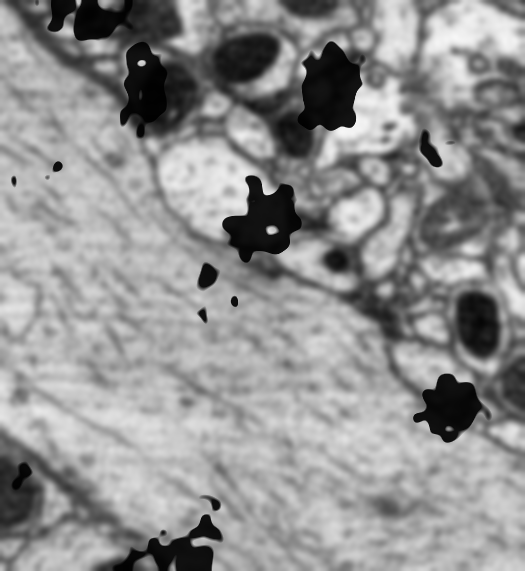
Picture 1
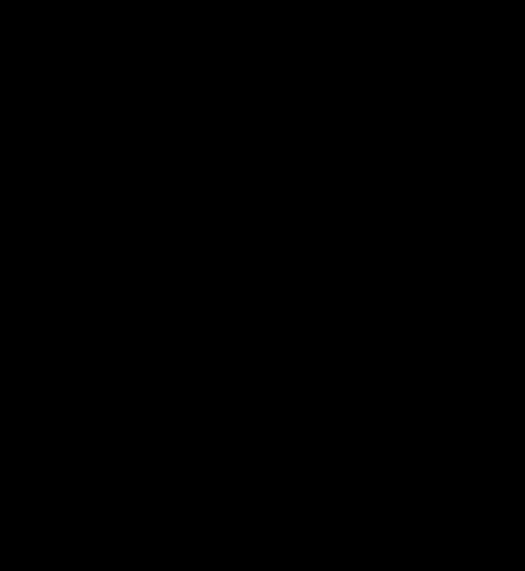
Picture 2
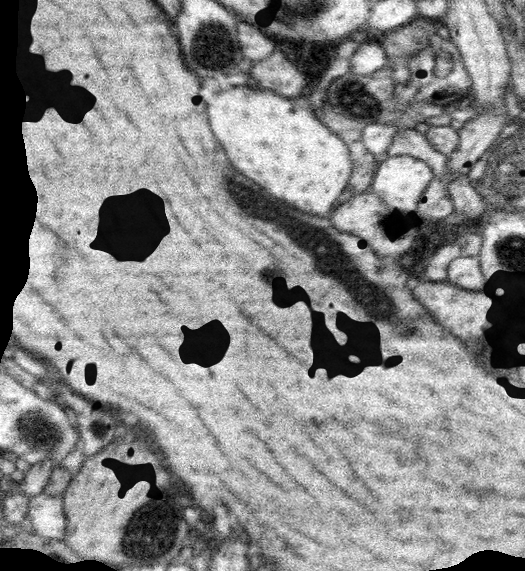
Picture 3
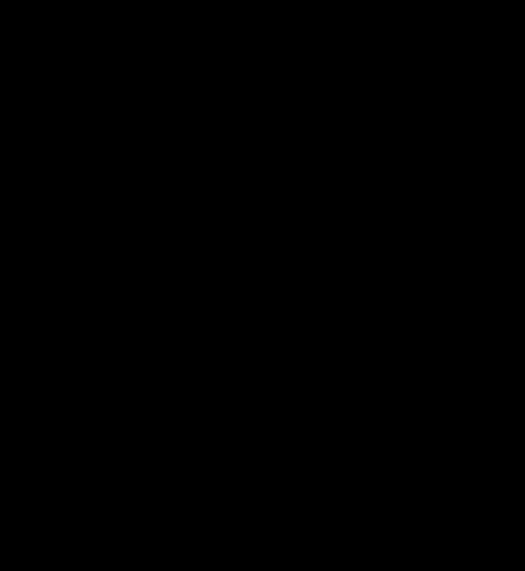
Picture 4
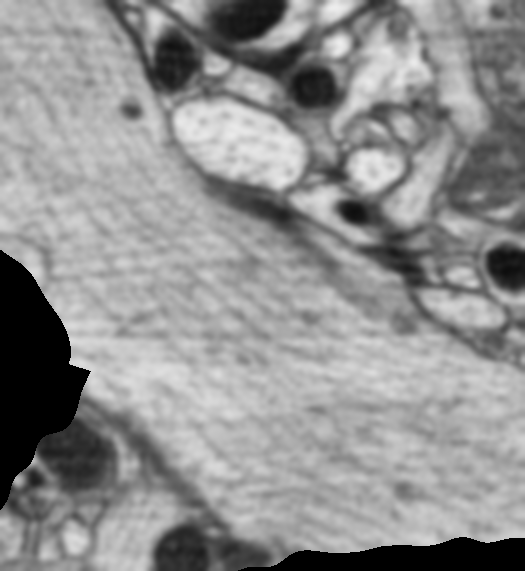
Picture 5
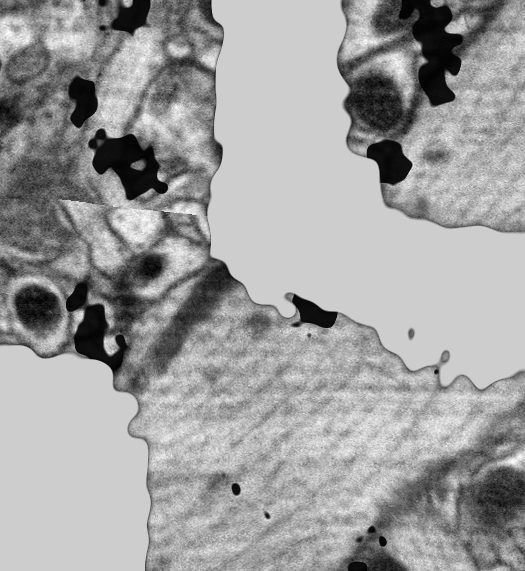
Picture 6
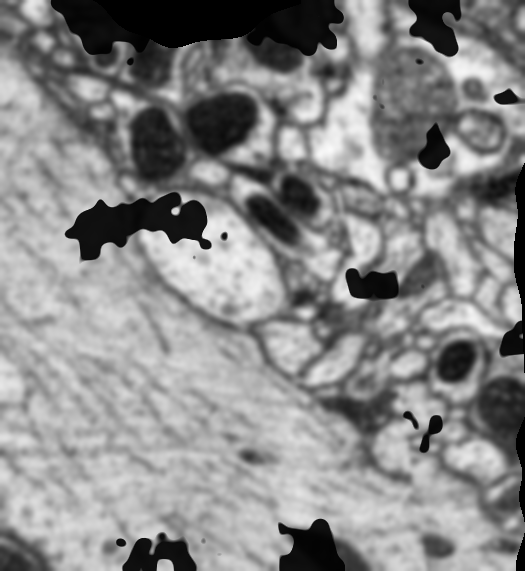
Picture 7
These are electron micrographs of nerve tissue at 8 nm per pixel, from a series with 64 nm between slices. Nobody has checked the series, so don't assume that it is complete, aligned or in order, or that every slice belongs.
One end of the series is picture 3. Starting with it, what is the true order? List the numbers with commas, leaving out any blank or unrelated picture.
3, 6, 5, 1, 7

